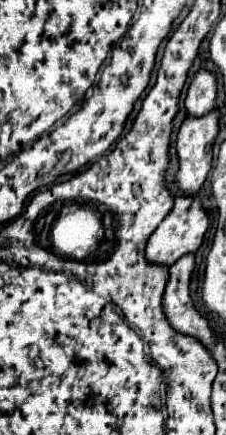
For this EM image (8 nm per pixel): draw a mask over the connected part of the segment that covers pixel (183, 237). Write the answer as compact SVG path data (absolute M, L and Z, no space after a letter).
M192 196L176 198L174 208L170 210L170 214L162 220L162 224L156 228L156 232L148 240L146 260L150 264L170 268L172 264L176 264L176 260L180 260L186 254L194 254L200 248L206 228L208 228L208 216L204 212L202 204L196 198L192 198Z

